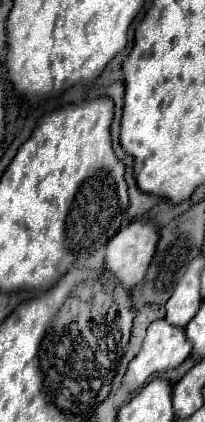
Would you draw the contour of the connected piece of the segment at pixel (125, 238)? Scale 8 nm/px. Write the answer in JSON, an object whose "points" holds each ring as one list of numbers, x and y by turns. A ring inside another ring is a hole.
{"points":[[143,219,123,227,109,243,105,265,115,277,127,287,135,287,143,277,153,259,159,239,155,221]]}

